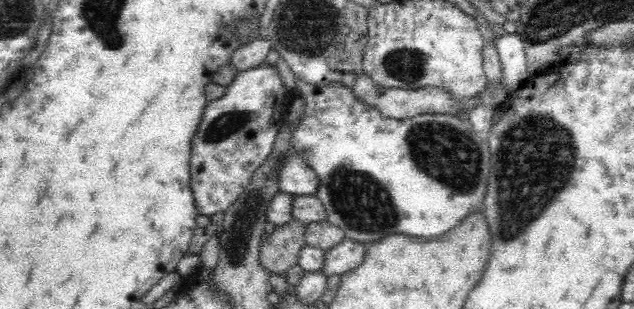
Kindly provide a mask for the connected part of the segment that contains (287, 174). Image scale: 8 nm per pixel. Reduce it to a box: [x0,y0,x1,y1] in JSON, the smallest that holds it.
[279,154,320,196]

